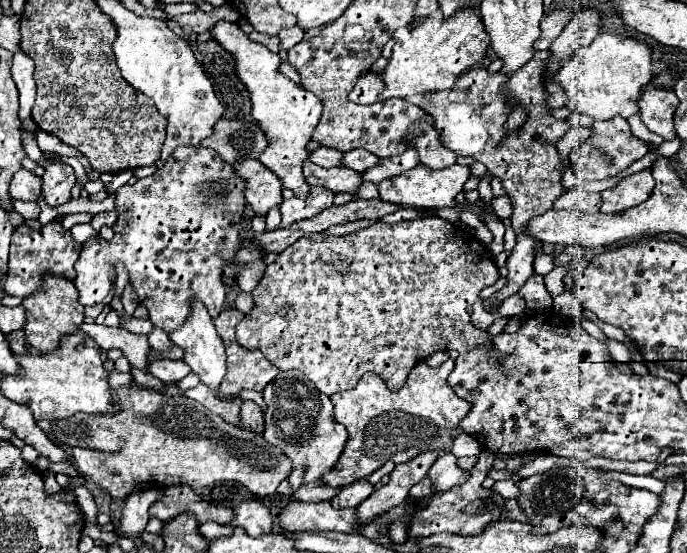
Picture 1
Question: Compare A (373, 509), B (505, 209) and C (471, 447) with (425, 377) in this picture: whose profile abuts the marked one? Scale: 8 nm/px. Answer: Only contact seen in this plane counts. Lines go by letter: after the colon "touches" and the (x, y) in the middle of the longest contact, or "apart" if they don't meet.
A: touches (418, 455)
B: apart
C: touches (454, 439)

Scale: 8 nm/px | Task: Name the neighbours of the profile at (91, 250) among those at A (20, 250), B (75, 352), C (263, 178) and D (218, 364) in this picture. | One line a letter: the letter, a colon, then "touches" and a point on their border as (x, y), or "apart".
A: touches (76, 262)
B: apart
C: touches (245, 182)
D: touches (185, 321)

